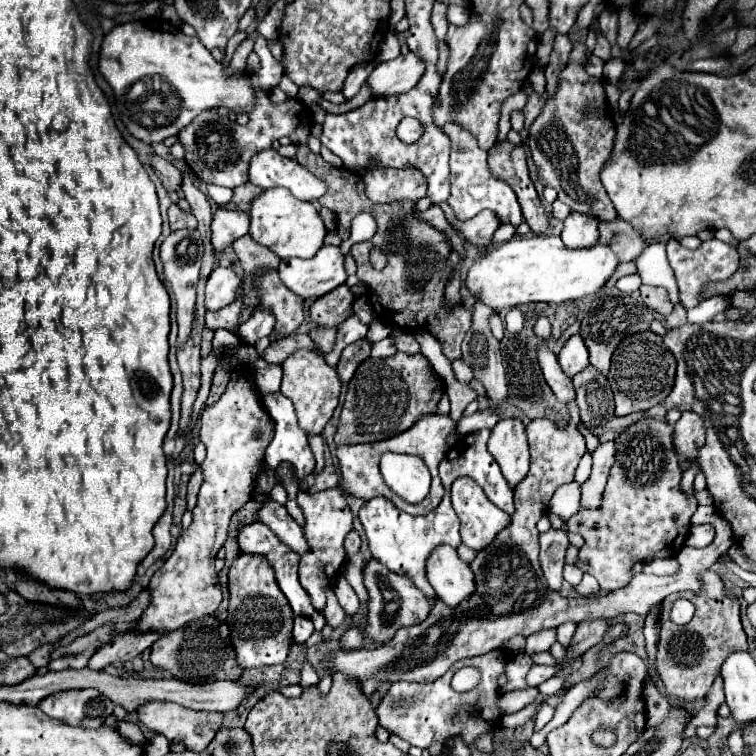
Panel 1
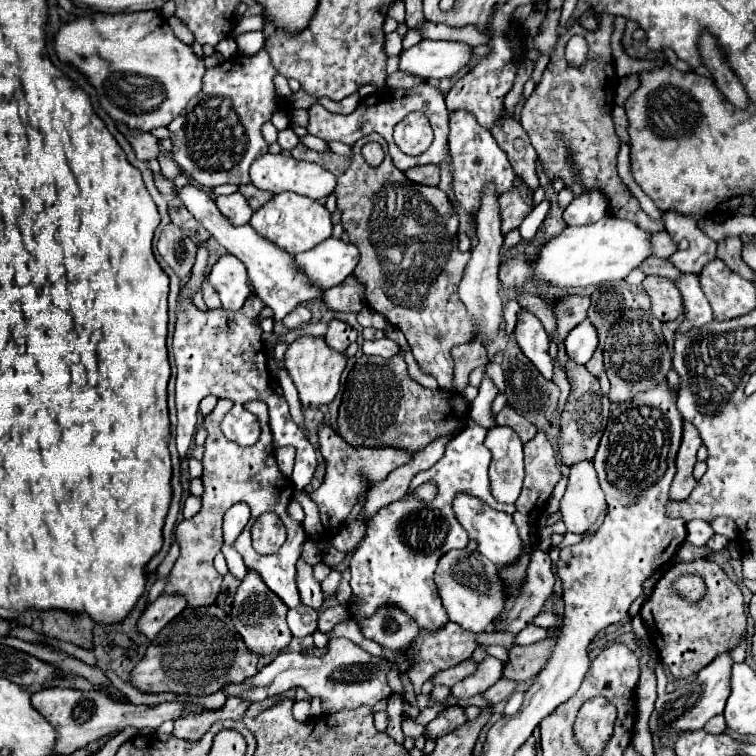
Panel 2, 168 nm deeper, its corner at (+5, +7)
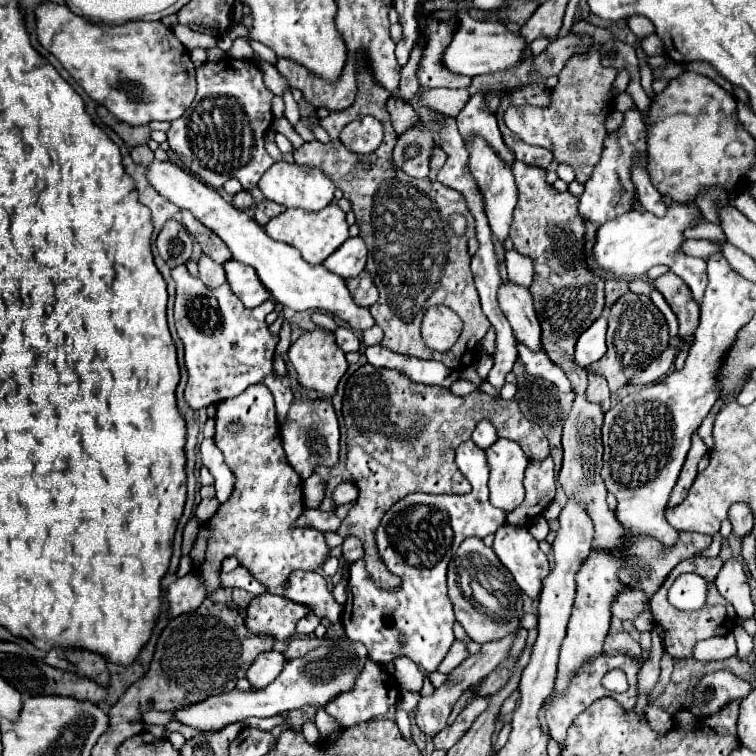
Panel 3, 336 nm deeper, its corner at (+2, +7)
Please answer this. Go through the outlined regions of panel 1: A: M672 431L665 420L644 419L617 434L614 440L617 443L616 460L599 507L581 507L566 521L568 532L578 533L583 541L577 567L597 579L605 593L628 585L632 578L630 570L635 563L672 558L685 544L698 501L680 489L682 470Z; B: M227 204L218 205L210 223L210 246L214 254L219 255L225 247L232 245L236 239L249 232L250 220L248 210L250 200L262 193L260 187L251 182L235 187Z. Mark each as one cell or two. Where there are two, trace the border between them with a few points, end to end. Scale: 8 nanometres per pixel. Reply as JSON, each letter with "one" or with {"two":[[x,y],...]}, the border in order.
{"A":"one","B":{"two":[[218,208],[223,207],[247,212]]}}

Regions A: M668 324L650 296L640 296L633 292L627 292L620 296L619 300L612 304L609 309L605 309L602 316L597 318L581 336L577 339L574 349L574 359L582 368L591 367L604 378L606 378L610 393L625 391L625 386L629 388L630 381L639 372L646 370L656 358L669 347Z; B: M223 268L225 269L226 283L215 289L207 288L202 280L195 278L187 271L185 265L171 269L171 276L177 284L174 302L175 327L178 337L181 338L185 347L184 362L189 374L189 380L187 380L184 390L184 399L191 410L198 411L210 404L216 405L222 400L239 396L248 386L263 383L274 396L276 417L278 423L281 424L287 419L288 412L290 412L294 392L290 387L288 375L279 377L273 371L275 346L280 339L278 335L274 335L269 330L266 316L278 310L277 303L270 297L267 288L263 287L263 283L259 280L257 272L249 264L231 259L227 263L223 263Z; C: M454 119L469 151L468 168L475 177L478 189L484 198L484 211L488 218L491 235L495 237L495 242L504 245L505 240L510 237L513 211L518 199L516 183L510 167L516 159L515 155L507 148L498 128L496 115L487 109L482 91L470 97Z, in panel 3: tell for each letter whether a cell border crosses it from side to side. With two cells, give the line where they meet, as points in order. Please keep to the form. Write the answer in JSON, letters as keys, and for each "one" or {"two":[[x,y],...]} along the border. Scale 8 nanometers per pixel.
{"A":{"two":[[603,314],[607,322],[605,333],[606,349],[602,356],[589,366]]},"B":{"two":[[227,282],[230,289],[246,307],[254,307],[265,299],[270,298]]},"C":{"two":[[466,143],[475,135],[482,137],[509,165]]}}

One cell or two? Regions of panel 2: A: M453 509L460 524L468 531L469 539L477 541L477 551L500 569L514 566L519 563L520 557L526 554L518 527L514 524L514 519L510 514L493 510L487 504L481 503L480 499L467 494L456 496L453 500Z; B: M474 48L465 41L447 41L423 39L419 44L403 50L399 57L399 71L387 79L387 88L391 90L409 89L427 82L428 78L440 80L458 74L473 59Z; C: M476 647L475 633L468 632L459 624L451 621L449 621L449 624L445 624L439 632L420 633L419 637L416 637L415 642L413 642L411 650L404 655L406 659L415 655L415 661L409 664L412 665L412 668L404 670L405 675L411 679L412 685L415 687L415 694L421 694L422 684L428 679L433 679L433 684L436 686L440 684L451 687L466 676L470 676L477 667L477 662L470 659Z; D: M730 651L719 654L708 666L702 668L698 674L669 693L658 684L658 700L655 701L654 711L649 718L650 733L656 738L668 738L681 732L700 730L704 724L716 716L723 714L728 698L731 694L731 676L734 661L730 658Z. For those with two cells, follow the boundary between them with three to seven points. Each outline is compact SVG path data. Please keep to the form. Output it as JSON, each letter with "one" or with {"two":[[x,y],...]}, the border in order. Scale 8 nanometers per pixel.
{"A":"one","B":{"two":[[399,71],[413,72],[426,79]]},"C":{"two":[[469,659],[467,658],[442,671],[438,671],[433,678]]},"D":"one"}

